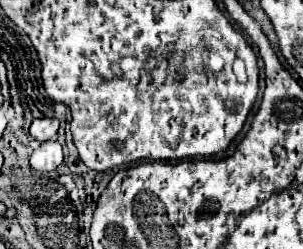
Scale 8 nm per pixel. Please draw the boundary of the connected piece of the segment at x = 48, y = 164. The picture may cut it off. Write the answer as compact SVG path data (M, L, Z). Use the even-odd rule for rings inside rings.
M57 141L41 143L31 155L31 167L37 171L55 171L63 163L63 149Z

